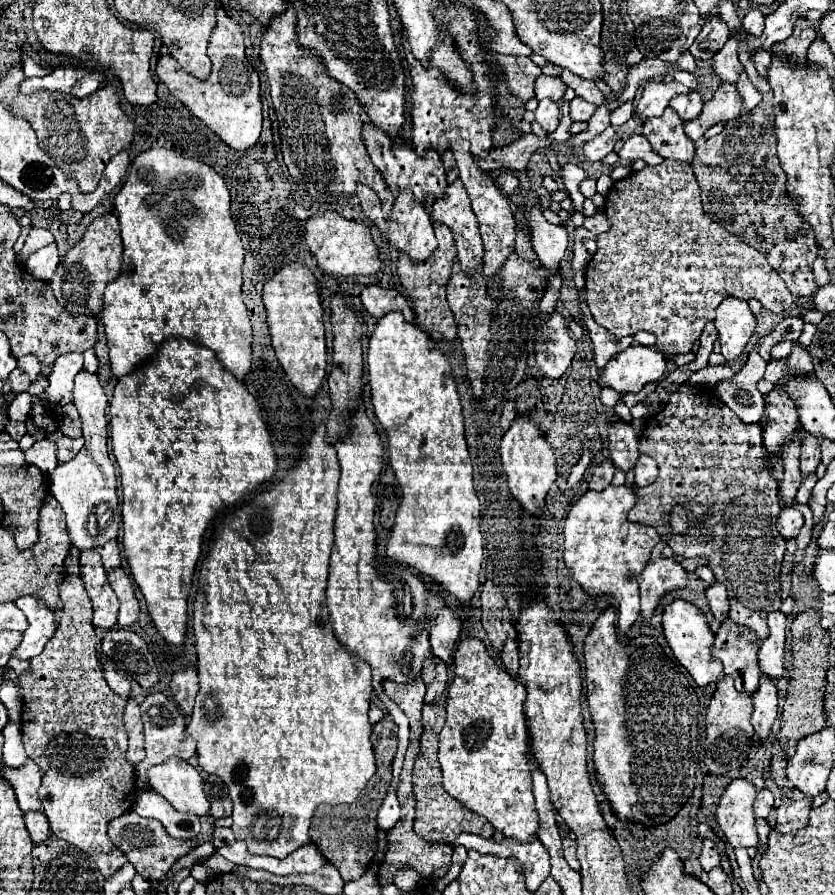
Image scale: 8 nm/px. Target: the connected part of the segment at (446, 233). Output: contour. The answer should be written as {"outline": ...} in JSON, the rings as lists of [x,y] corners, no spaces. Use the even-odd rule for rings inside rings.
{"outline":[[[434,224],[434,232],[438,238],[438,250],[424,262],[414,264],[408,256],[400,254],[398,258],[398,274],[400,274],[400,282],[404,286],[404,290],[408,292],[414,312],[416,312],[416,326],[424,332],[428,332],[432,338],[436,338],[438,342],[448,342],[456,338],[456,324],[454,324],[454,314],[446,302],[446,284],[448,278],[452,274],[452,264],[456,260],[456,244],[454,244],[454,236],[450,232],[448,226],[444,224]]]}

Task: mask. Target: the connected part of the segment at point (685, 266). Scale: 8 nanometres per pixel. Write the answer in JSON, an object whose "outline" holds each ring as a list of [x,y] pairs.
{"outline":[[[664,160],[658,166],[646,166],[614,182],[606,196],[604,214],[610,228],[596,236],[598,250],[584,274],[586,304],[594,320],[616,336],[634,336],[638,330],[646,330],[656,334],[658,350],[666,352],[666,356],[678,356],[692,350],[704,326],[714,320],[718,304],[728,296],[742,300],[756,298],[774,314],[786,312],[796,302],[784,280],[780,280],[776,270],[766,262],[764,254],[726,232],[704,214],[700,186],[688,162]]]}

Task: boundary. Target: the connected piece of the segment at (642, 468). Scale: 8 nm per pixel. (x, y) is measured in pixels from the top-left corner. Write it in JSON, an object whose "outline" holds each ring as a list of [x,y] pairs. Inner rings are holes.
{"outline":[[[640,454],[638,456],[638,462],[636,462],[636,466],[634,466],[634,480],[636,480],[636,484],[642,488],[642,486],[648,486],[648,484],[652,484],[654,480],[656,480],[656,476],[658,476],[658,466],[656,466],[656,462],[650,458],[650,456],[646,456],[646,454]]]}

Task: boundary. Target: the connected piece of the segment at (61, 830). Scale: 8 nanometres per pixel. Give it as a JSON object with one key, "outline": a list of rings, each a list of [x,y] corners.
{"outline":[[[68,574],[64,578],[60,586],[60,598],[64,606],[62,606],[62,616],[58,620],[56,634],[44,646],[40,656],[30,658],[30,674],[20,676],[20,686],[24,692],[24,708],[22,708],[22,718],[20,718],[24,748],[26,748],[26,754],[42,770],[40,802],[50,822],[50,832],[66,840],[68,844],[80,848],[84,854],[92,856],[102,876],[110,878],[128,860],[108,840],[106,824],[112,818],[128,812],[136,800],[134,766],[126,758],[128,736],[126,736],[124,722],[122,722],[122,714],[124,714],[128,698],[112,692],[104,680],[104,674],[96,656],[92,604],[84,590],[82,580],[76,574]]]}

